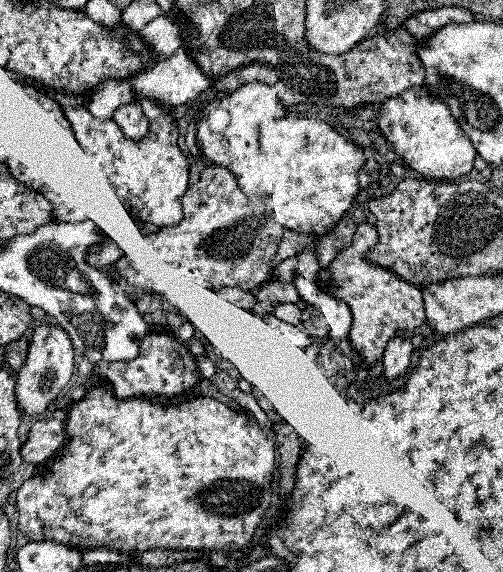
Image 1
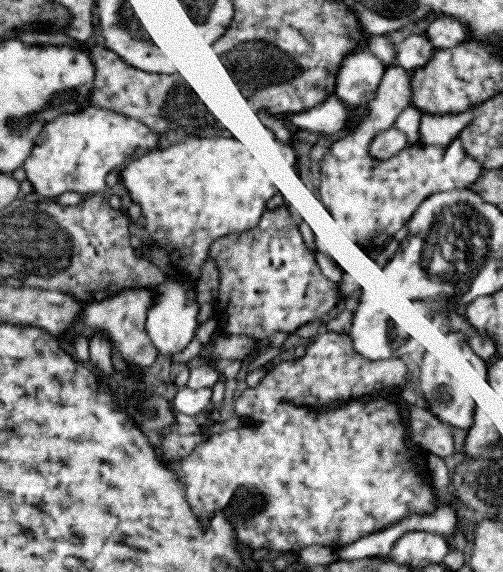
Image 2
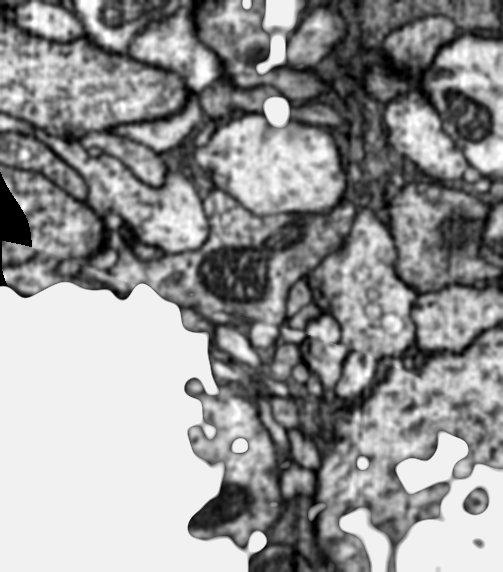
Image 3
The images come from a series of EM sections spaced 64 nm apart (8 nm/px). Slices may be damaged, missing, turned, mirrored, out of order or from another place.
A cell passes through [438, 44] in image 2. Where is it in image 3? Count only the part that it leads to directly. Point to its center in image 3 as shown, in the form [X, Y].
[53, 23]

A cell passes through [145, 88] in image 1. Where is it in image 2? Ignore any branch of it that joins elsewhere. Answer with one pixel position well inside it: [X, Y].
[332, 116]

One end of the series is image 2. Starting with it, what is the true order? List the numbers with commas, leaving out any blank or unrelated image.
2, 1, 3

